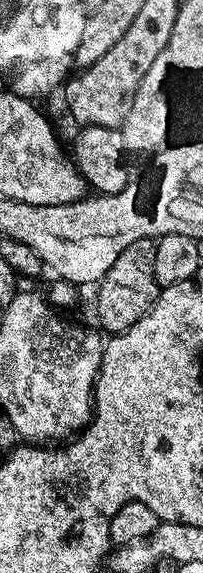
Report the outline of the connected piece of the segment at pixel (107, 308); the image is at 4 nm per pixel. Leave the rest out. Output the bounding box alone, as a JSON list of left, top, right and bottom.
[97,238,160,334]

